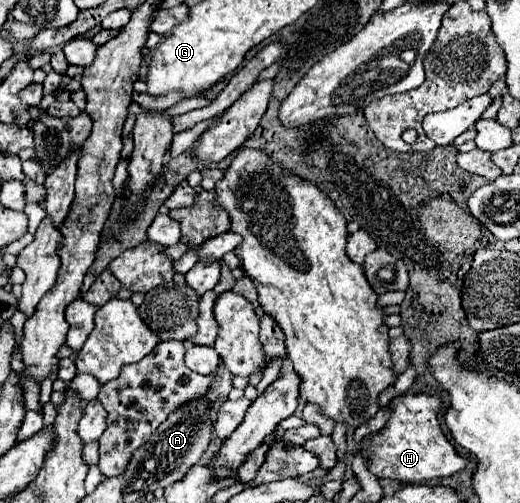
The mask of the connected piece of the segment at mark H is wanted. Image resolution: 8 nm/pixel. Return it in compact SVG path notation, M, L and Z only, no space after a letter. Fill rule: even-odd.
M403 395L395 399L393 413L383 427L381 435L373 439L371 455L369 455L369 471L381 479L395 479L401 483L425 483L439 477L451 477L467 467L467 459L461 457L451 441L441 431L437 413L441 407L441 399L435 395Z

